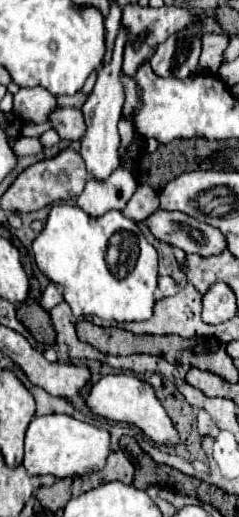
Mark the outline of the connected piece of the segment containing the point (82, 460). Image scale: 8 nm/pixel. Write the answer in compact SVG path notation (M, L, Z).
M69 415L33 417L25 437L23 467L29 475L55 475L57 479L81 477L105 467L109 455L109 433L105 429L81 423Z

